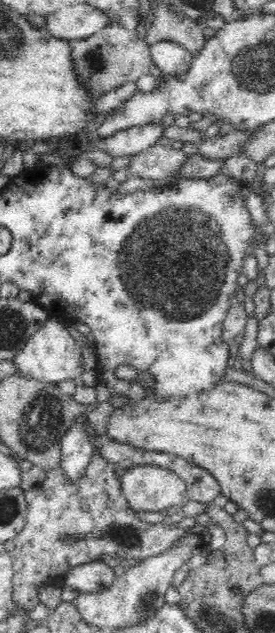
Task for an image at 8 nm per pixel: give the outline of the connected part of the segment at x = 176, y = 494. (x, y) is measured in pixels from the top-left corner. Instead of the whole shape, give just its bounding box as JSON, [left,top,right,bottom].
[121,466,188,511]

